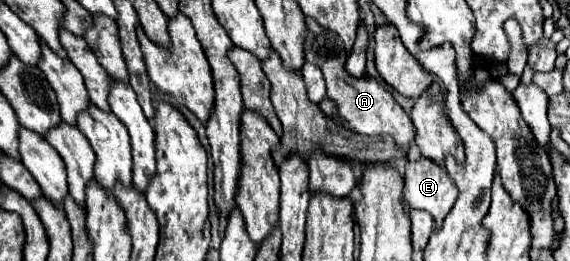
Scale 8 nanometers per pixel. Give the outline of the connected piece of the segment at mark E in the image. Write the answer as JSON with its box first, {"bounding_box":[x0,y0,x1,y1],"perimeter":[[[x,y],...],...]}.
{"bounding_box":[404,159,456,231],"perimeter":[[[418,159],[418,161],[408,161],[406,163],[406,175],[404,175],[404,201],[408,203],[410,209],[424,209],[432,215],[434,219],[434,231],[442,227],[444,217],[452,209],[456,201],[456,187],[452,179],[448,177],[444,167],[434,167],[428,159]]]}

